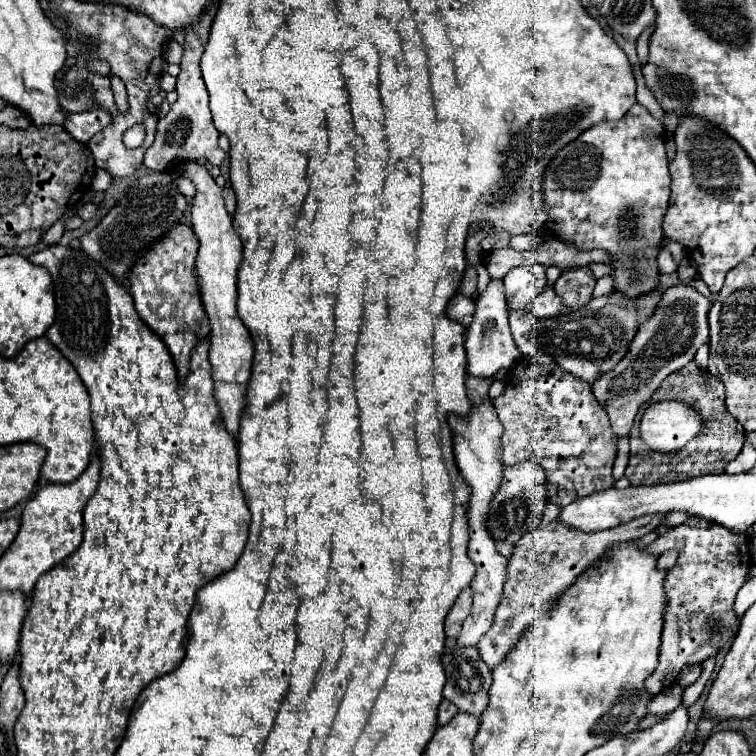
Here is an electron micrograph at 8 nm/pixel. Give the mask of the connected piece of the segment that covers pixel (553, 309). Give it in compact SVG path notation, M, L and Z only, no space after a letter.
M547 285L533 301L527 306L527 310L535 317L555 317L559 313L567 313L569 309L565 309L561 305L561 299L557 297L557 293L553 291L551 285Z

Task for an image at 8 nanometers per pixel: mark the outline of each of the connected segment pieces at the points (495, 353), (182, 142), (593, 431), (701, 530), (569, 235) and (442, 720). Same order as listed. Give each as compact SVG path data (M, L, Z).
M491 281L487 291L483 295L477 295L477 313L473 317L473 323L467 327L467 339L465 339L465 349L467 349L467 361L469 361L469 375L479 377L479 379L489 379L495 377L497 371L513 367L513 363L519 359L519 351L513 343L509 323L507 323L507 301L503 295L503 283L501 281Z
M185 27L185 53L181 59L181 73L177 75L179 99L171 105L171 111L167 113L167 117L159 121L155 143L145 153L145 167L153 171L165 171L177 163L191 161L191 159L207 161L211 165L221 165L221 161L227 157L217 145L219 131L213 125L207 87L199 71L201 55L203 55L203 43L199 41L199 37L191 27Z
M535 353L531 357L521 357L511 371L511 381L505 383L505 393L493 401L501 425L505 427L501 435L503 461L505 465L517 465L527 459L541 463L549 477L549 499L557 505L569 505L573 499L593 495L597 491L609 489L613 485L611 469L617 457L617 437L609 425L605 409L593 397L593 391L585 381L579 381L569 371L561 371L557 361L549 353Z
M687 519L683 525L667 529L659 535L647 551L659 555L663 551L677 551L677 565L665 575L667 607L663 613L663 633L657 669L645 679L645 691L657 695L673 685L675 677L687 665L703 665L707 659L717 657L739 629L739 615L733 611L737 589L747 581L751 555L749 537L733 533L717 523Z
M635 103L629 113L615 121L605 121L601 125L593 125L587 129L577 141L565 145L557 157L549 163L543 181L543 197L545 207L549 209L549 221L553 223L555 235L573 241L577 249L605 249L613 255L613 277L615 289L627 297L637 297L655 289L659 283L657 271L657 253L663 241L661 223L663 215L669 209L671 195L671 175L669 175L669 159L665 155L665 127L653 119L653 115L639 103Z
M443 699L441 701L441 705L439 705L439 725L445 725L445 723L449 723L449 719L453 717L453 715L457 715L457 705L453 705L451 701L447 701L447 699Z

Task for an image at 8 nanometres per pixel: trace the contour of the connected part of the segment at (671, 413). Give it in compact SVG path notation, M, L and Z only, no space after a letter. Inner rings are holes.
M681 401L653 403L641 417L641 439L653 451L677 451L699 431L701 417Z

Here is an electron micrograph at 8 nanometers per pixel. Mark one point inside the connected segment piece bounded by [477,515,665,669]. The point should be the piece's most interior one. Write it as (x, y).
(546, 562)

